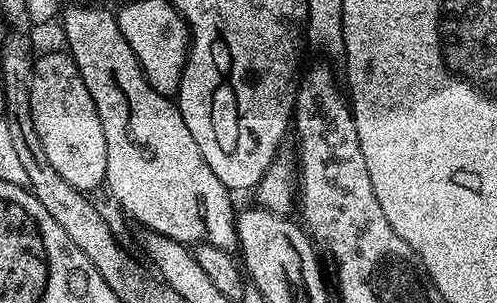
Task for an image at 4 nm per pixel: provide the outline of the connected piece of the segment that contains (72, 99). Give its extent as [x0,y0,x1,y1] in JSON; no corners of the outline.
[30,52,106,191]

